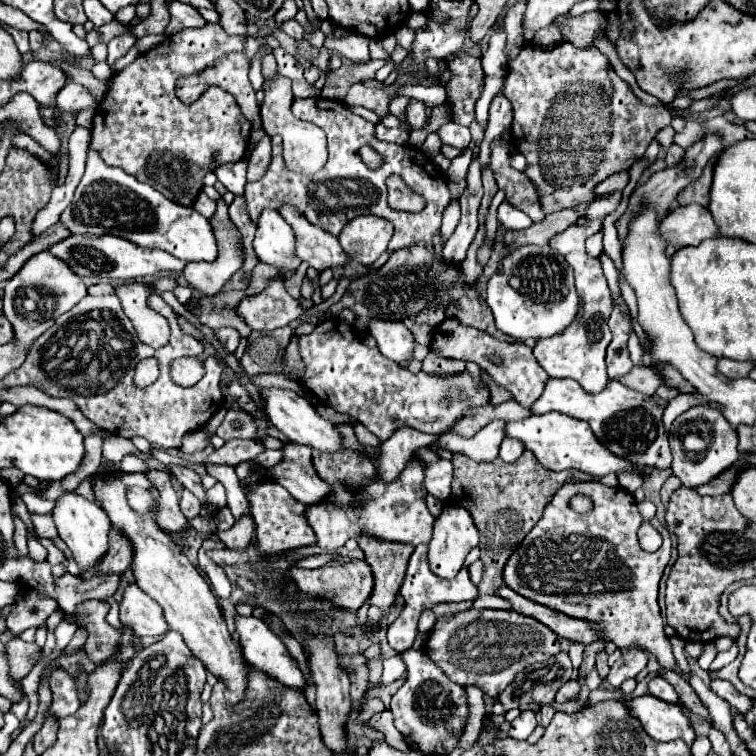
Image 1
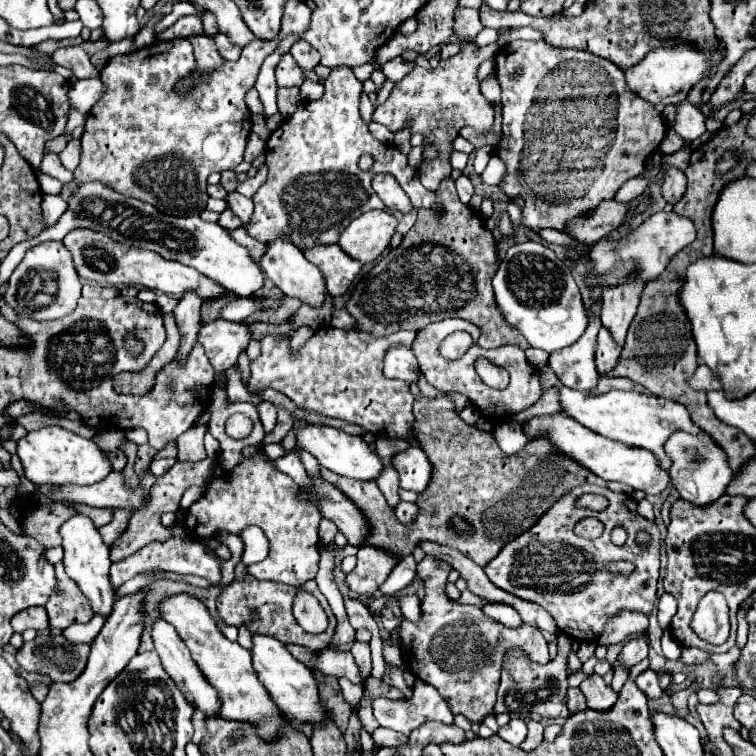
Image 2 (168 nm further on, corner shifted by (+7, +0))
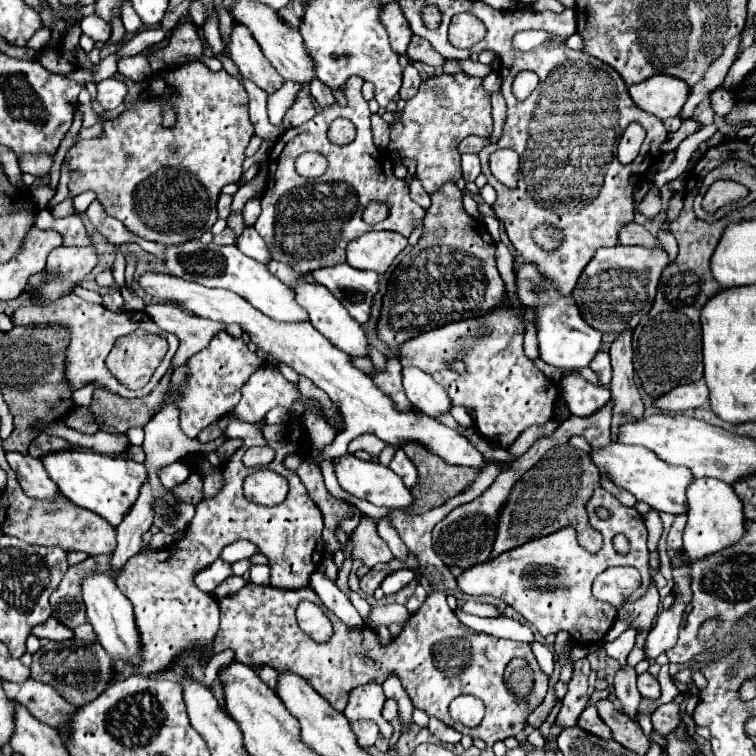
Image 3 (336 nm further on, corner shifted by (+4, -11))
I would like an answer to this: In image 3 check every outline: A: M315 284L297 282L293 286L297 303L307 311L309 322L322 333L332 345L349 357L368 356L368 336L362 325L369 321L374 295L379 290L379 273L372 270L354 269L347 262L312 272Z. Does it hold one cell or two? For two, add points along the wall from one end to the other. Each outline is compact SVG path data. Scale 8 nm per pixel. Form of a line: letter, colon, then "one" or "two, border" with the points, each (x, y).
A: two, border (316, 283), (321, 284), (361, 325)

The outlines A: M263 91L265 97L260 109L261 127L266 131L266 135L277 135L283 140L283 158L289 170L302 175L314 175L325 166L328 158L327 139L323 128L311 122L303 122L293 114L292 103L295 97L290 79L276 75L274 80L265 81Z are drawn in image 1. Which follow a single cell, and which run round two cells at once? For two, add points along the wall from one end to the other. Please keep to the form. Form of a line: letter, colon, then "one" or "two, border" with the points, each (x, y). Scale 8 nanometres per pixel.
A: one

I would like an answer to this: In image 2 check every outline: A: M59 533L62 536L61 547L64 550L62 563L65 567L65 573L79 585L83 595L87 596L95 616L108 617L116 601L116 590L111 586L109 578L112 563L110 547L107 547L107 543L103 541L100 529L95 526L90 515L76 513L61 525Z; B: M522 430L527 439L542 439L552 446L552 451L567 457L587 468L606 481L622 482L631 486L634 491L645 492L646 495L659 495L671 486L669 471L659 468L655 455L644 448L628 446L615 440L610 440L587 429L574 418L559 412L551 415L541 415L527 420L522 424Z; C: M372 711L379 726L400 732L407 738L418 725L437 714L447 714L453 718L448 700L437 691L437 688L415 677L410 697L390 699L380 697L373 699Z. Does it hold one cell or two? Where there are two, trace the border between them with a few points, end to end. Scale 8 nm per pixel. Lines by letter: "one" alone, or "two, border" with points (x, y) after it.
A: one
B: one
C: one

